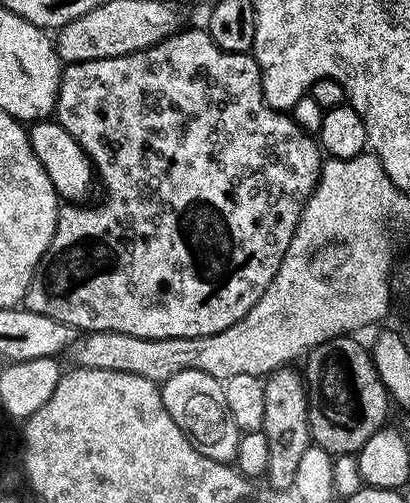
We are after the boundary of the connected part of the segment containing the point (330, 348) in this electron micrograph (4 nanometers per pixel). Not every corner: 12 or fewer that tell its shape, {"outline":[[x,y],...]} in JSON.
{"outline":[[354,335],[305,357],[311,439],[350,456],[389,397]]}

